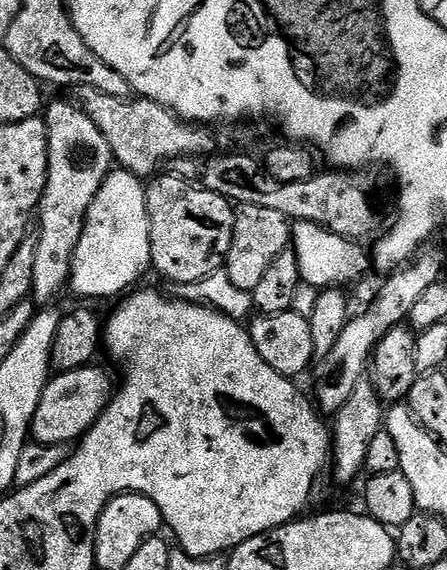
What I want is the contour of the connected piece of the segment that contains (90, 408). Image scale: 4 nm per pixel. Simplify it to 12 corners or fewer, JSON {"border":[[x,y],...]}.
{"border":[[104,369],[55,374],[30,435],[77,442],[104,414],[114,384]]}

